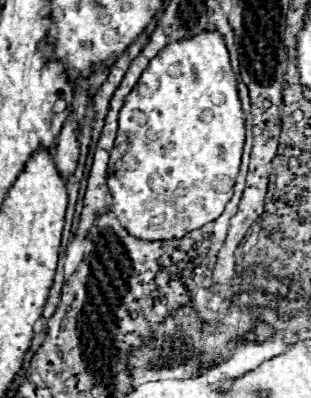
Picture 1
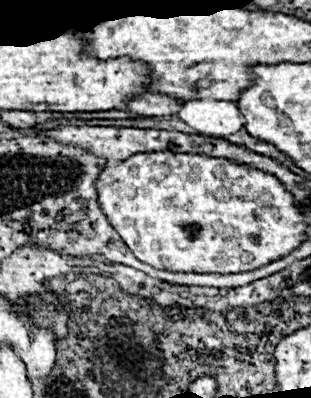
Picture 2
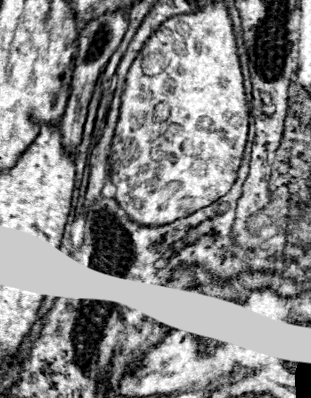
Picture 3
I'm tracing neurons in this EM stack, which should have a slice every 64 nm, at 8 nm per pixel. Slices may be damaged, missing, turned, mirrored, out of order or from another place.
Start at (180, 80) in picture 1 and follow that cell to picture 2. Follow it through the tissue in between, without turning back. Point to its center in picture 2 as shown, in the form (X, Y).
(188, 214)

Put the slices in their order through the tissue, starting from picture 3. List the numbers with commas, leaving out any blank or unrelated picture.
3, 1, 2

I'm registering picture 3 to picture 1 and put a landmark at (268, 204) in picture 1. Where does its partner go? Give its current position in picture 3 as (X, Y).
(272, 191)

